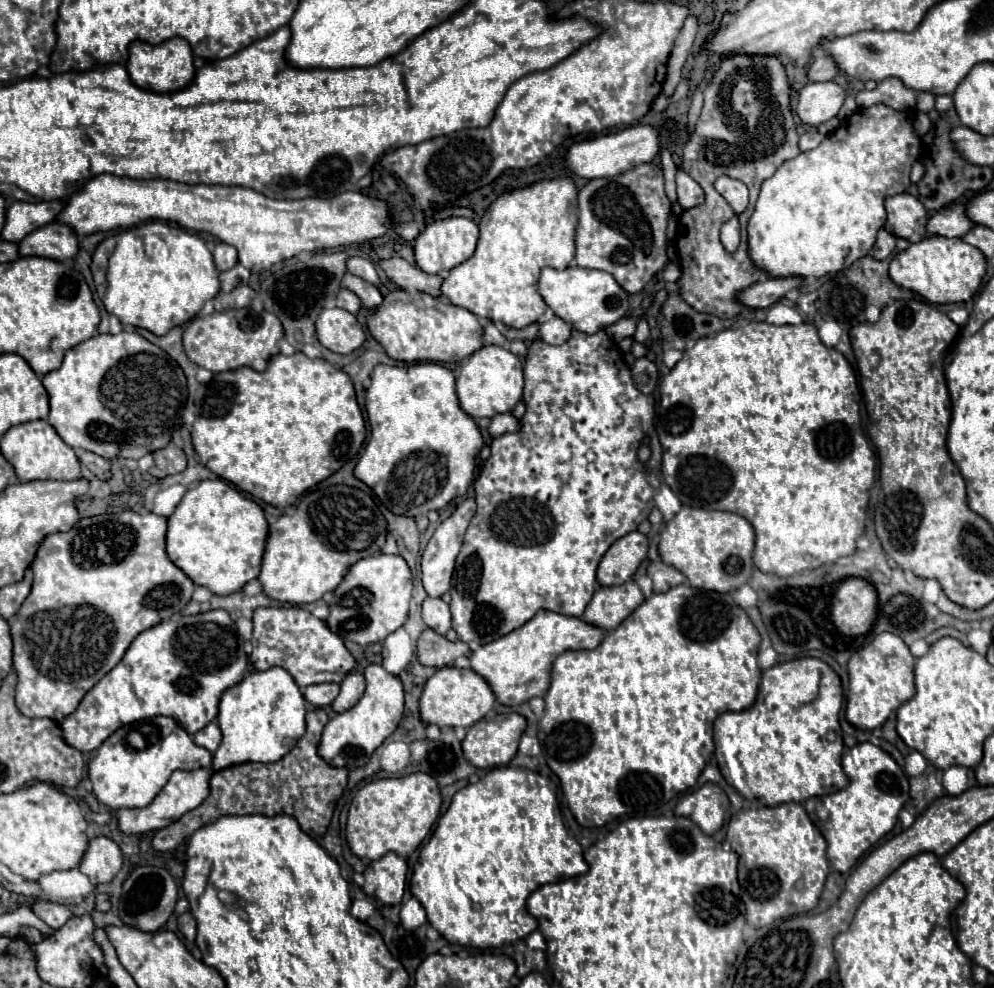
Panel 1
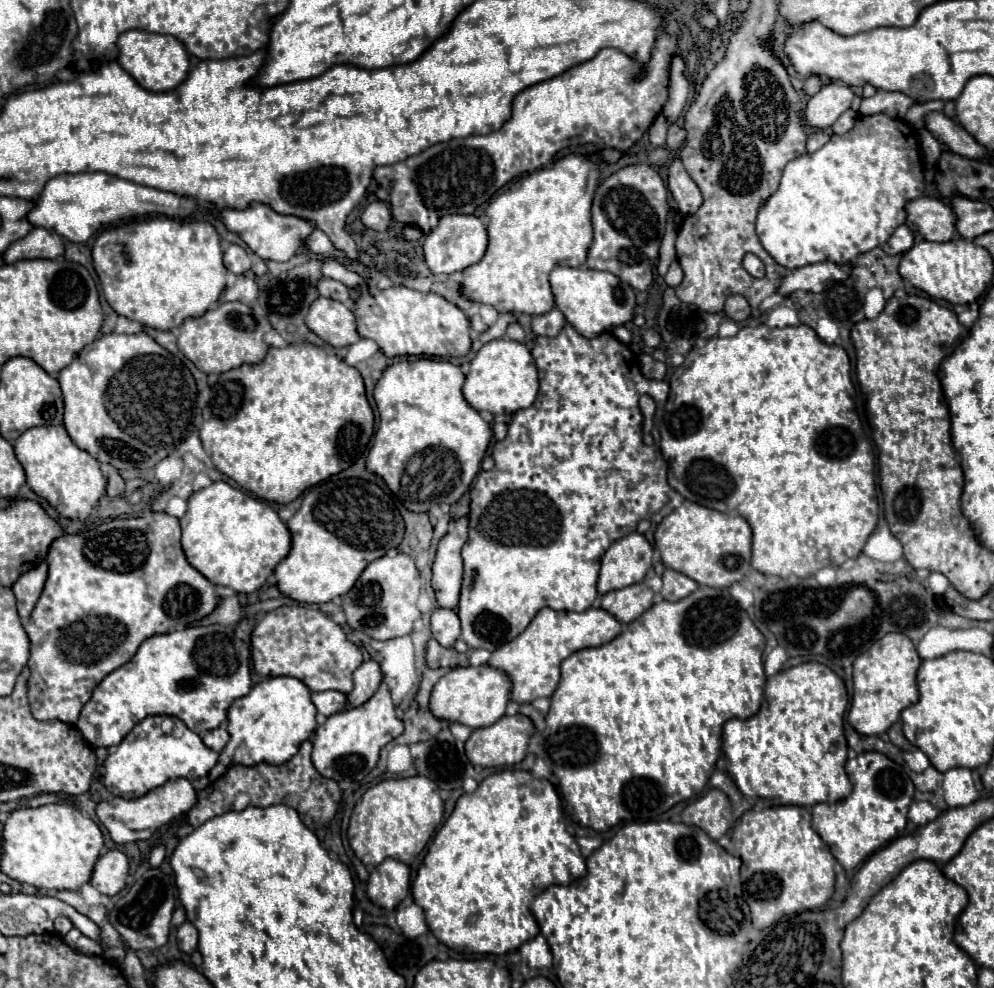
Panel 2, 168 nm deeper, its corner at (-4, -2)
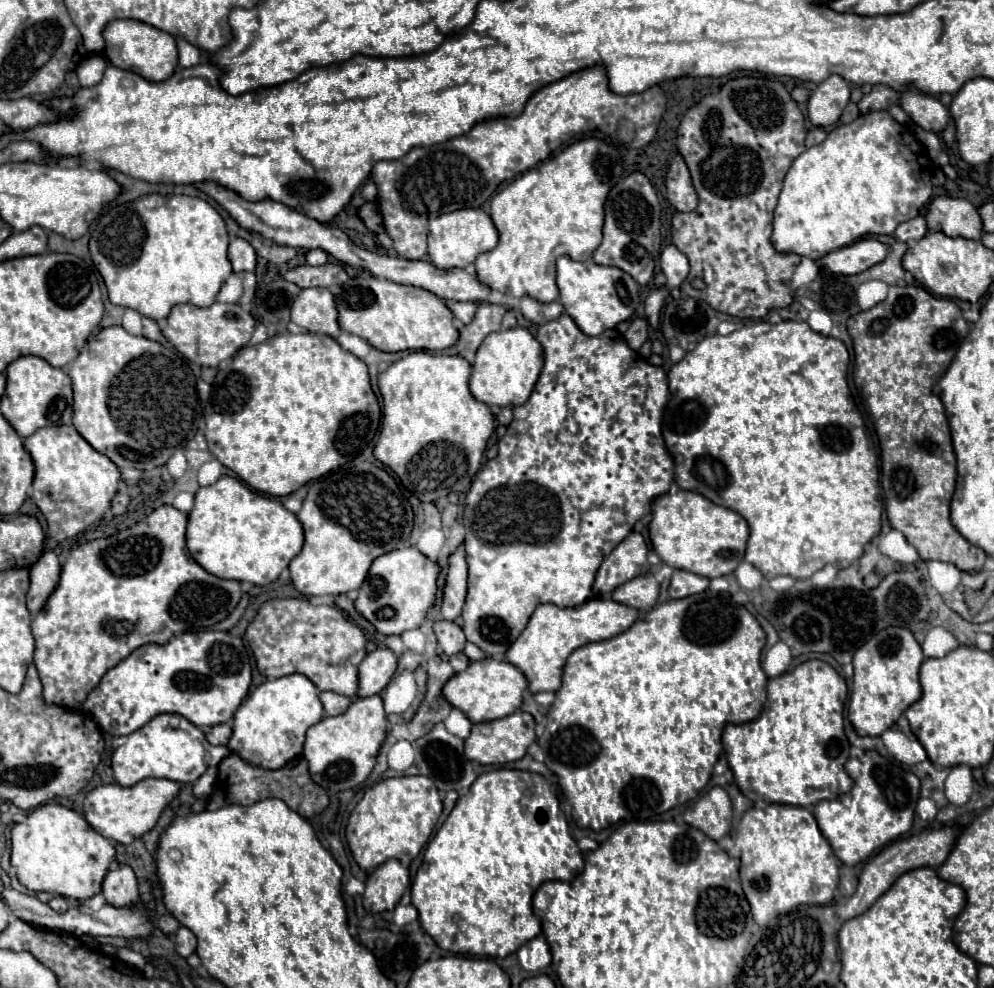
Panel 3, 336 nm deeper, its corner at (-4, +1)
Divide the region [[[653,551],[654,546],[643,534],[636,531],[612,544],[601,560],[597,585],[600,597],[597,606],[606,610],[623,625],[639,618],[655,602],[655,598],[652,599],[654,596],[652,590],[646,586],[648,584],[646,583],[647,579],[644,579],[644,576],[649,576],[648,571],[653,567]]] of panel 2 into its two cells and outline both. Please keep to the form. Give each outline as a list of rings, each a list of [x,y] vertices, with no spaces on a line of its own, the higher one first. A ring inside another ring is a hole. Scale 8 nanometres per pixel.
[[[638,531],[612,544],[601,560],[599,595],[646,582],[644,576],[649,576],[648,571],[653,567],[653,551],[654,546]]]
[[[636,583],[619,590],[611,590],[599,597],[597,606],[614,616],[623,625],[639,618],[655,602],[648,583]]]

